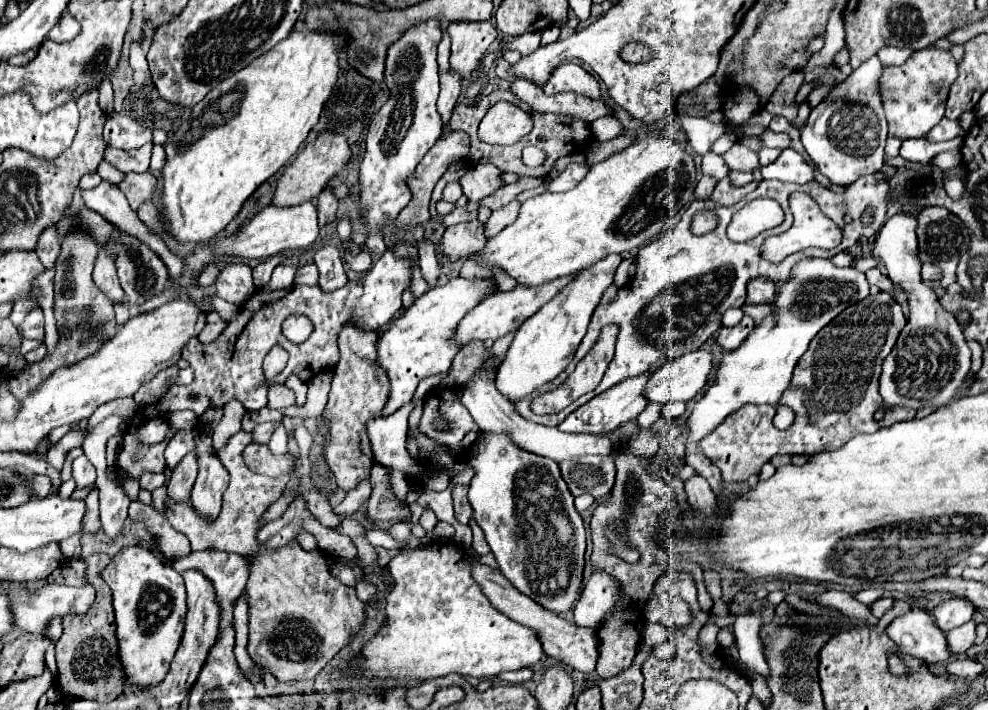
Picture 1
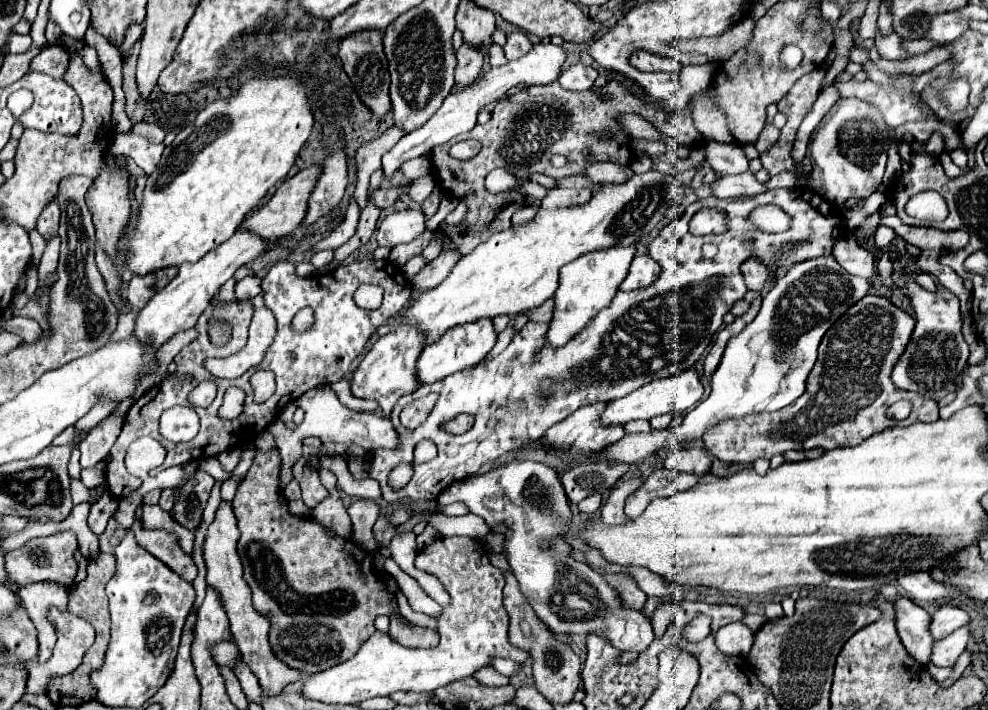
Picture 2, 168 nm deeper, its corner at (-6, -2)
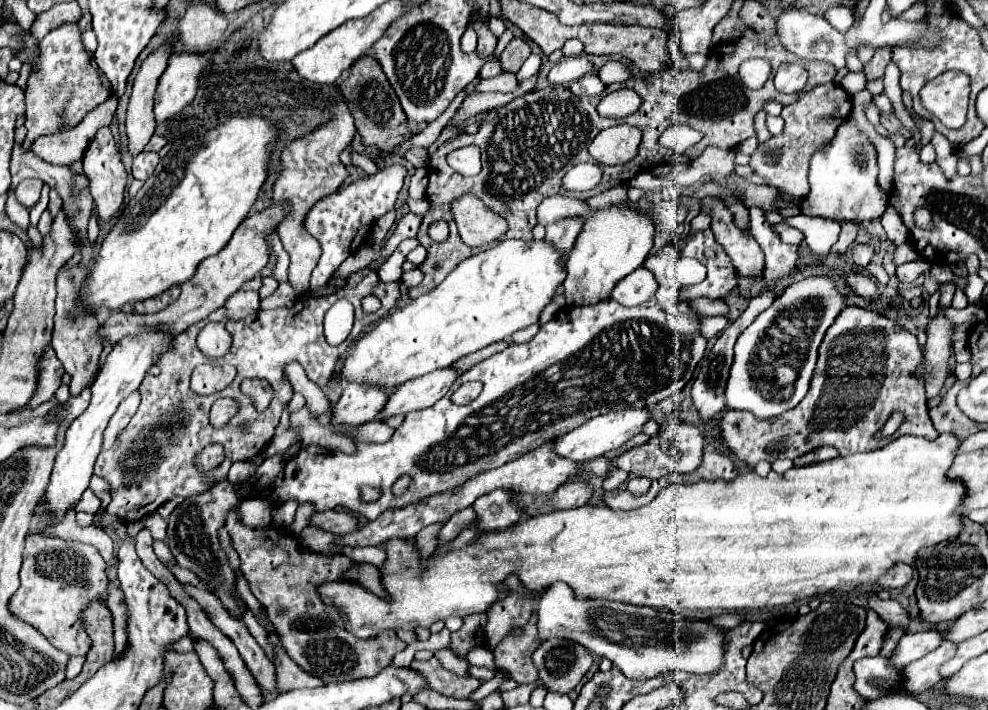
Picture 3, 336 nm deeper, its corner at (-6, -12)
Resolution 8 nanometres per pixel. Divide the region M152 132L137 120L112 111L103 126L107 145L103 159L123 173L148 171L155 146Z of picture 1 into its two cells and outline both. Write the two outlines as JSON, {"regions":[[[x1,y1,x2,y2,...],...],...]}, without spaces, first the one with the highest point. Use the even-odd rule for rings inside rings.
{"regions":[[[115,111,107,115,103,126,106,145,123,151,135,150,152,143,152,132,137,120]],[[153,143,145,144,135,150,123,151,107,146,103,154,103,159,118,168,123,173,142,173,149,169,152,157]]]}

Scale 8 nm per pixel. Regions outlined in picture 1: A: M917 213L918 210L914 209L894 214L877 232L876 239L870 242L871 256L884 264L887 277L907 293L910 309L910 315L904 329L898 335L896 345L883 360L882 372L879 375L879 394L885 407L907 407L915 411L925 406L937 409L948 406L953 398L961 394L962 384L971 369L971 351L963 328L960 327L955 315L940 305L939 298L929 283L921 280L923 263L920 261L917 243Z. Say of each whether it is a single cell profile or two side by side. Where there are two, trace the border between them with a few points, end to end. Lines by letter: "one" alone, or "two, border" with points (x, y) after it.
A: one

